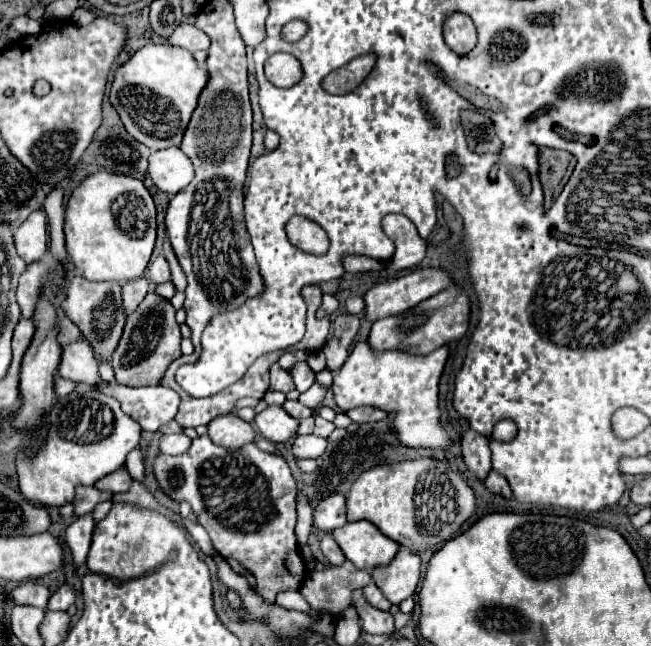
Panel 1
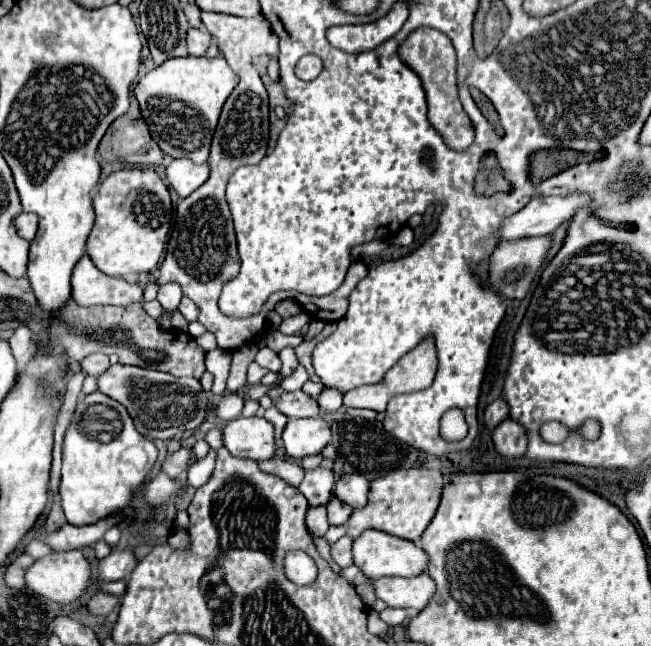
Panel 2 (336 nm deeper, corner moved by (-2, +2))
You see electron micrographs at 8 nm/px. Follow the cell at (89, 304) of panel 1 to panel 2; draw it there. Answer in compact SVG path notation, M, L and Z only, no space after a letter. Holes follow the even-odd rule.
M83 254L83 258L73 268L71 298L79 306L129 306L143 298L143 290L139 284L129 284L123 278L103 274L93 264L93 260L87 254Z

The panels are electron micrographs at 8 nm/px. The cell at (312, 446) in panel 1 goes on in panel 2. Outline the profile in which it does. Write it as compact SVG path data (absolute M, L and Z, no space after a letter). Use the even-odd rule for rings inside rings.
M315 468L311 472L305 472L299 492L307 498L309 506L323 506L333 496L333 492L331 492L333 484L335 484L335 476L331 470Z

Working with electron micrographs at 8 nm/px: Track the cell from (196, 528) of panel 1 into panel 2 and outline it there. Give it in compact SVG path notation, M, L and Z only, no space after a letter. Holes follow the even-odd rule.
M99 390L87 394L77 404L63 442L63 478L59 496L67 522L73 526L95 524L127 508L133 494L149 478L155 460L155 444L135 430L123 404Z

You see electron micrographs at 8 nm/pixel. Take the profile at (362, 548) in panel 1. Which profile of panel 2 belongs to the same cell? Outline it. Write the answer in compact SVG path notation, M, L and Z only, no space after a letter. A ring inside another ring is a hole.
M365 530L365 534L353 542L353 560L355 560L355 566L359 566L359 570L369 580L377 580L383 576L413 578L425 570L429 556L425 556L425 550L415 546L411 540L403 540L379 530Z

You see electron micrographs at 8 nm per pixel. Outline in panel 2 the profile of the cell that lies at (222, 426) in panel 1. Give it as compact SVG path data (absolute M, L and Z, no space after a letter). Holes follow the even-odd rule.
M235 418L227 422L223 430L225 448L239 458L251 458L255 462L269 460L275 456L275 434L273 424L265 418Z

